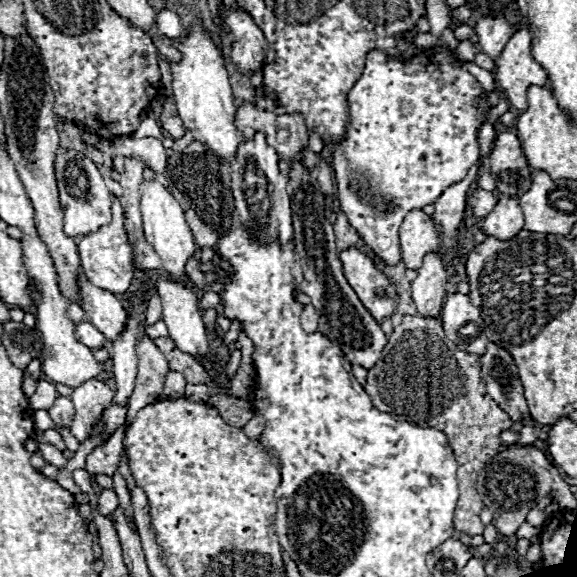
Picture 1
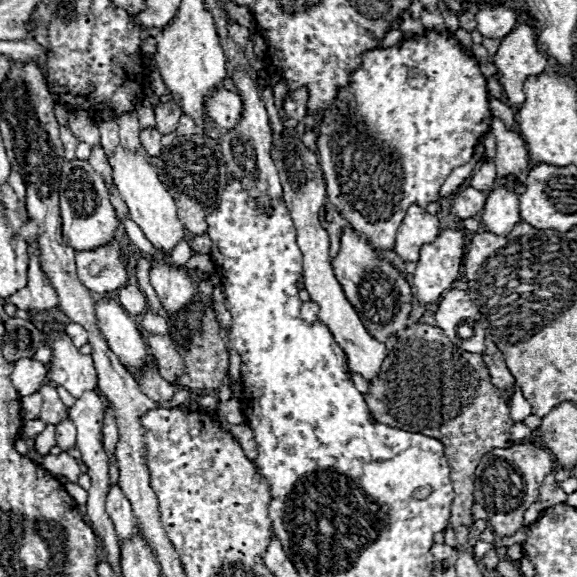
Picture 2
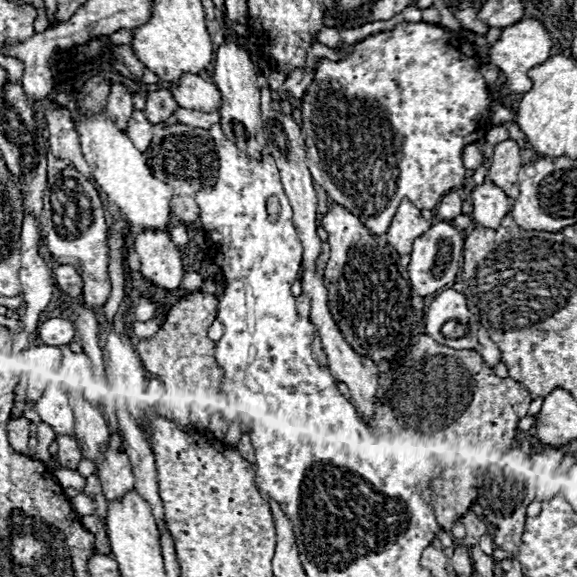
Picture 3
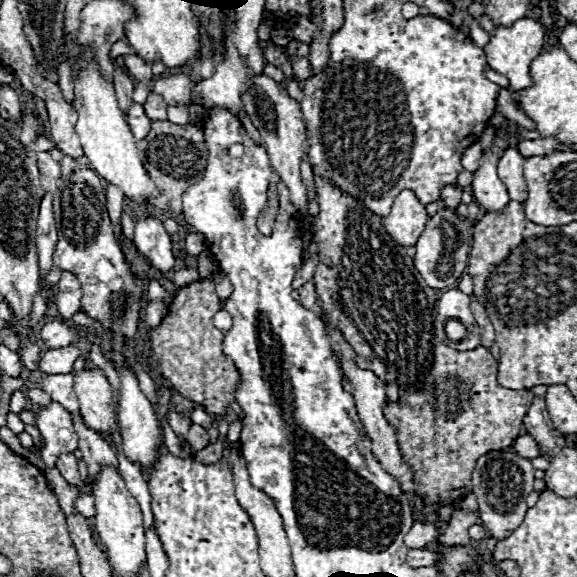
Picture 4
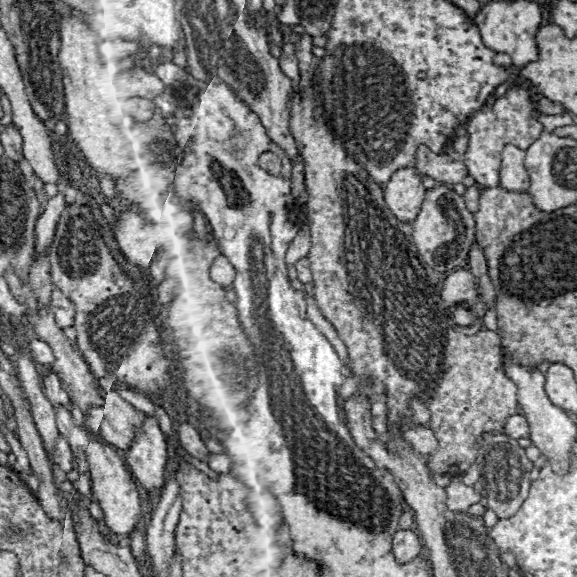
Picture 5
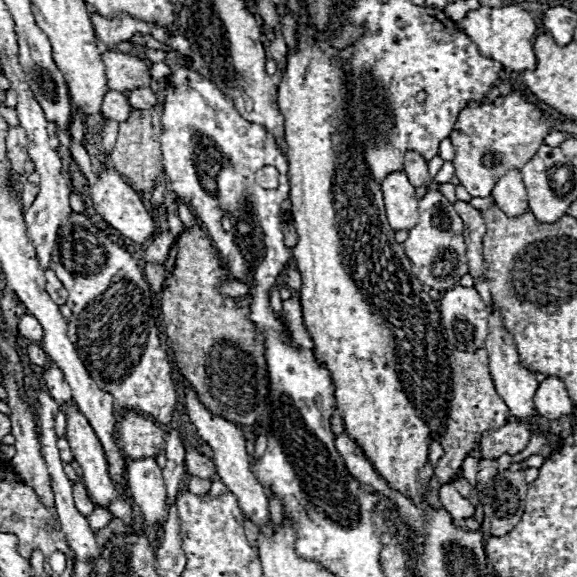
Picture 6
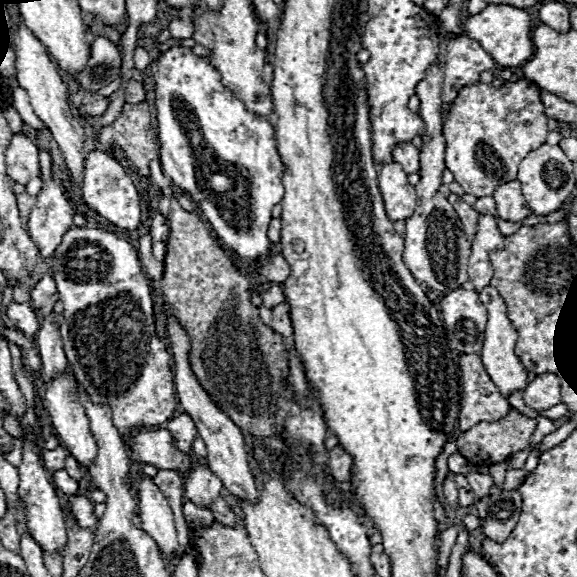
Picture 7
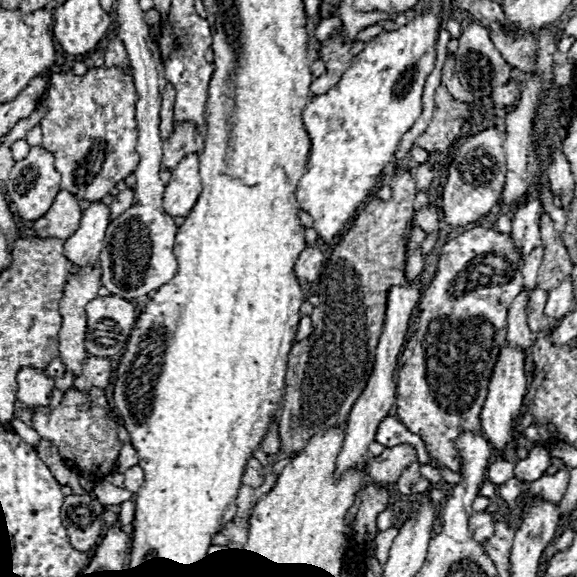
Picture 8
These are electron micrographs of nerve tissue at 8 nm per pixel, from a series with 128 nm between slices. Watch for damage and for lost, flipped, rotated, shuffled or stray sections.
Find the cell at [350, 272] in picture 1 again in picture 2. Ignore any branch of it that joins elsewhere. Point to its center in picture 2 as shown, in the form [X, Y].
[382, 297]

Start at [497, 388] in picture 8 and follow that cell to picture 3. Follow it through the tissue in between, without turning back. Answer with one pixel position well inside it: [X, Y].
[132, 532]

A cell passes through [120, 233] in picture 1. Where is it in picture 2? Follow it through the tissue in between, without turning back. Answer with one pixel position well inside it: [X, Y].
[101, 271]

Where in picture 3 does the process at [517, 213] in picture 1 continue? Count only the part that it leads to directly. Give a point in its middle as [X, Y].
[490, 205]

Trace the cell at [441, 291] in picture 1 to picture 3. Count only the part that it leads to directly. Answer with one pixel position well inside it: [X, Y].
[436, 258]

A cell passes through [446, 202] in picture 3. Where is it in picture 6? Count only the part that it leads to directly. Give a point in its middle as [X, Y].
[415, 166]

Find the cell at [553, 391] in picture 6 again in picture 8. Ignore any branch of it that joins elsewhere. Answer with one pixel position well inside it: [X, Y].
[34, 387]

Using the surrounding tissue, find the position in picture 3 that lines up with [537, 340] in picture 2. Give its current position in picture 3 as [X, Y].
[534, 336]

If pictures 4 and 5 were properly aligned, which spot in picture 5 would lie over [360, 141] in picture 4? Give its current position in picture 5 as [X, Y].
[362, 125]

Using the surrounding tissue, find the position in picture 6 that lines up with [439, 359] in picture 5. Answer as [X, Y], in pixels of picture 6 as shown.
[437, 375]

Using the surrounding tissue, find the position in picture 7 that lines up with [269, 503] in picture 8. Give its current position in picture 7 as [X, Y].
[310, 506]

